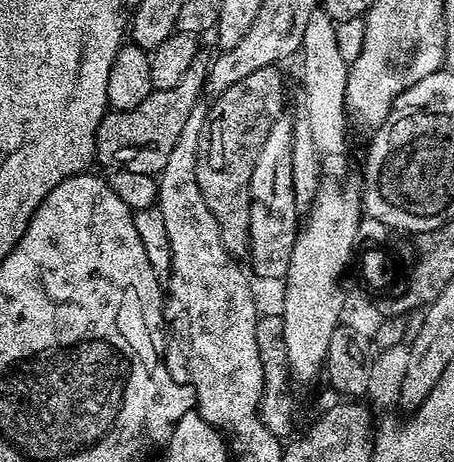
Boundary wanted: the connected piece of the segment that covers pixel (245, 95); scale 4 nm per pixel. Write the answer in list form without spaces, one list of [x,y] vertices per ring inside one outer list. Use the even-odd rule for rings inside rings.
[[[279,66],[260,68],[257,72],[245,76],[245,80],[237,80],[233,88],[214,99],[207,119],[207,128],[203,132],[203,145],[197,156],[197,184],[209,210],[219,225],[221,240],[232,258],[243,260],[248,257],[251,248],[249,236],[249,212],[251,211],[251,181],[253,168],[257,164],[257,156],[265,144],[265,136],[269,136],[269,128],[284,113],[283,110],[283,78],[279,75]]]

